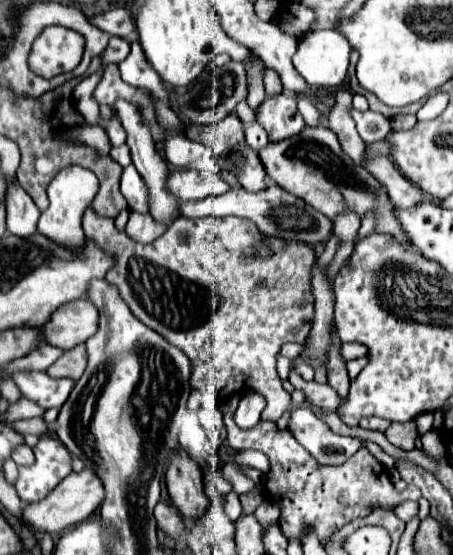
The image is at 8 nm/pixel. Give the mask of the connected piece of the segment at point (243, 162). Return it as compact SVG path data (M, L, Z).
M228 116L226 120L214 124L214 126L190 126L186 130L186 136L194 142L200 142L204 146L208 146L216 158L218 158L218 164L220 168L224 170L230 170L230 172L236 172L238 174L238 180L240 184L248 190L248 192L260 192L262 188L266 188L266 170L262 168L262 160L258 160L258 152L252 150L248 144L246 144L246 138L244 138L244 130L242 130L242 124L236 116Z

